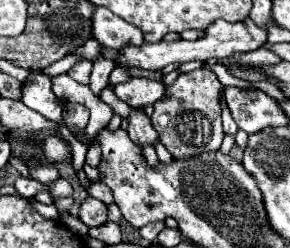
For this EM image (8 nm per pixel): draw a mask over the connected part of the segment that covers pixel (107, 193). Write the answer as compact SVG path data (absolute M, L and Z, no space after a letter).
M92 183L90 189L88 189L88 193L90 193L94 199L98 199L98 201L102 201L102 203L106 203L106 205L114 203L112 189L110 189L108 185L104 185L104 183Z

